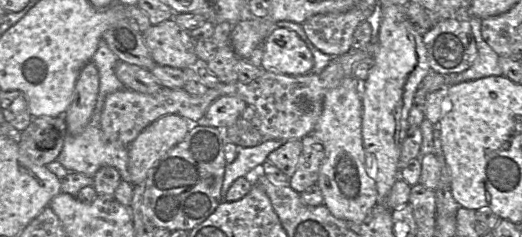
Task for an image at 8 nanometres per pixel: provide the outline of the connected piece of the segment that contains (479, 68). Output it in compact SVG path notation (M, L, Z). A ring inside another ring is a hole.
M470 17L470 26L477 47L477 58L467 70L446 76L446 87L464 81L479 79L488 76L501 76L503 72L498 63L498 54L483 40L481 35L481 19Z

